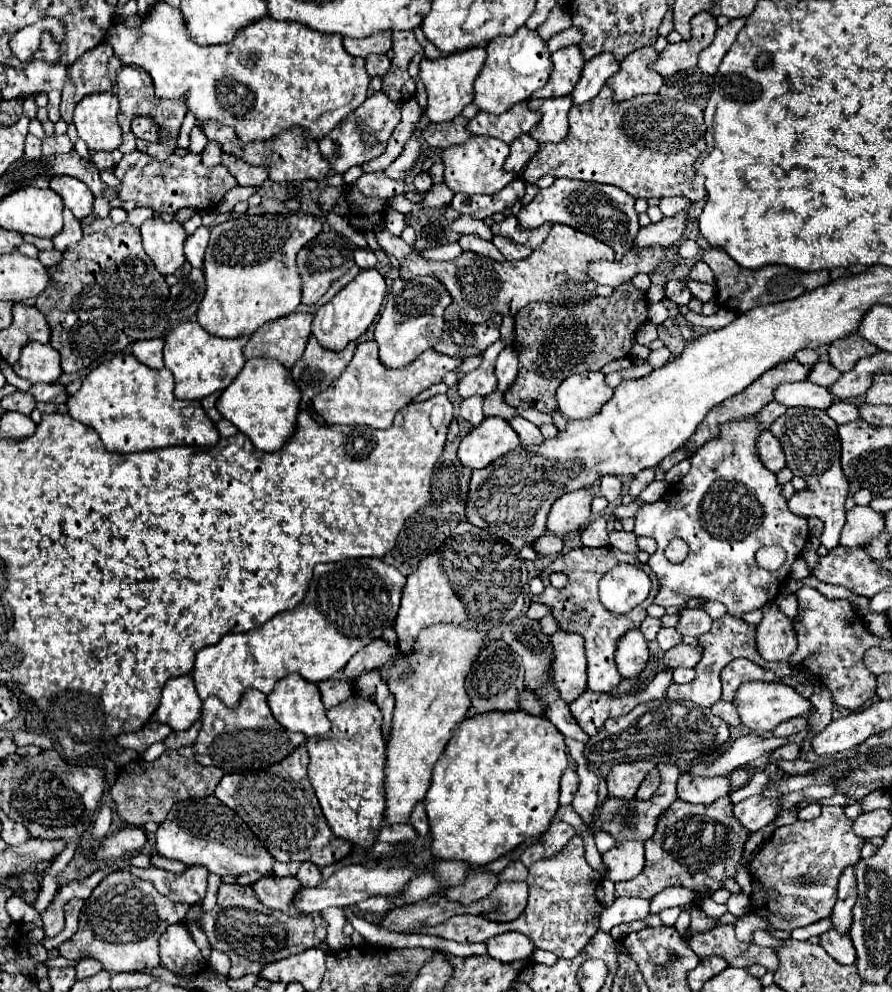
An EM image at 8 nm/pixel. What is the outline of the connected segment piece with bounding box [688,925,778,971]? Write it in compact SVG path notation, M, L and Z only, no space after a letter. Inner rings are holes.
M718 925L708 933L692 935L688 943L690 943L690 949L700 959L708 955L718 955L730 967L748 967L754 963L760 963L770 971L778 967L778 959L772 949L762 949L754 943L740 943L734 935L734 925Z

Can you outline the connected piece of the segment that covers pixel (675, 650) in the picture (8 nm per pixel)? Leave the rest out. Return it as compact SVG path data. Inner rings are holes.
M680 643L676 647L672 647L670 651L664 653L664 665L670 667L670 669L676 669L676 667L694 667L702 657L702 649L698 645L686 645L686 643Z

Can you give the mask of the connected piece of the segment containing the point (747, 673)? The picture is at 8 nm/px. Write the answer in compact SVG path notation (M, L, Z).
M734 659L722 671L722 699L732 701L740 683L744 681L780 681L772 671L762 669L750 659Z

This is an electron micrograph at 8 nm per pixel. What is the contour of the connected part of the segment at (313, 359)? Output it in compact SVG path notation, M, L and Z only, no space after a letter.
M314 337L308 339L304 355L290 369L290 375L302 393L302 405L308 405L310 399L318 395L318 391L328 389L332 381L340 377L340 373L346 369L354 355L354 349L356 343L350 343L344 351L336 353L320 347L320 343Z

